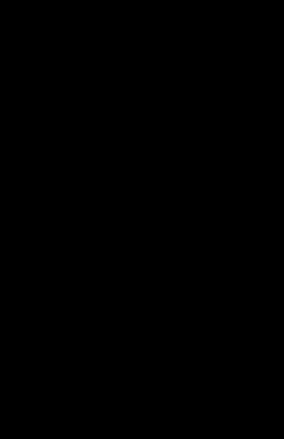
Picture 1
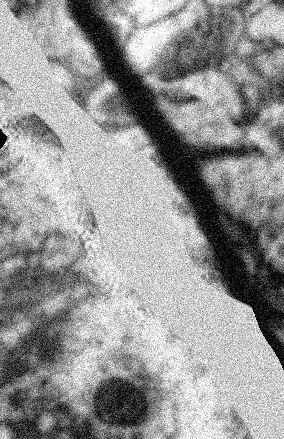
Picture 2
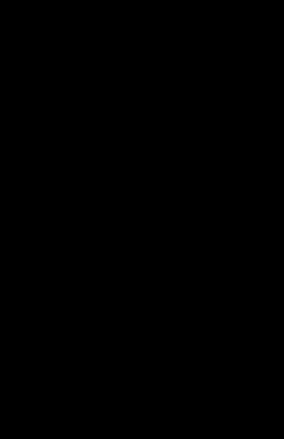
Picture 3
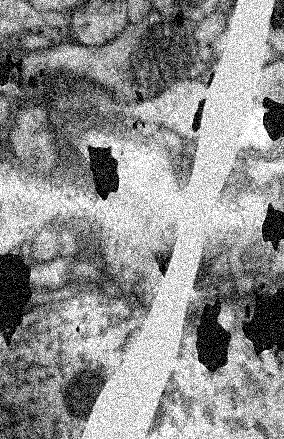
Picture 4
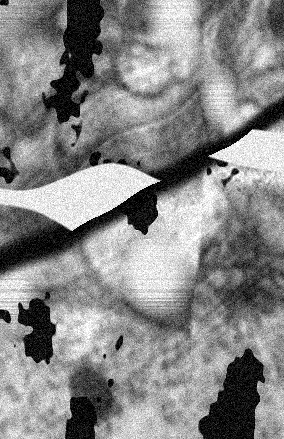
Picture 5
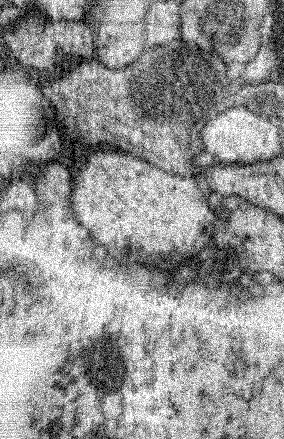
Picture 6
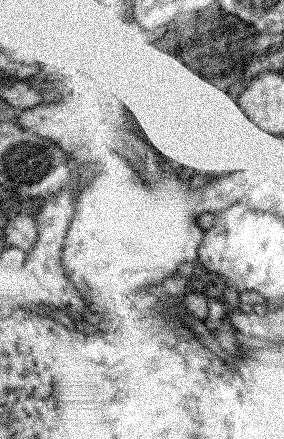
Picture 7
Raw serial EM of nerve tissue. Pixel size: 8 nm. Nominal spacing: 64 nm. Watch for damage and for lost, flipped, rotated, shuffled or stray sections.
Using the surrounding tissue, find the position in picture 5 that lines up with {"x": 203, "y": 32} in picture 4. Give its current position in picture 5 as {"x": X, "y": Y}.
{"x": 247, "y": 47}

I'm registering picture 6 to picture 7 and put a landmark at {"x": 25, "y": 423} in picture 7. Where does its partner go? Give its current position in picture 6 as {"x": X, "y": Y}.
{"x": 44, "y": 407}

